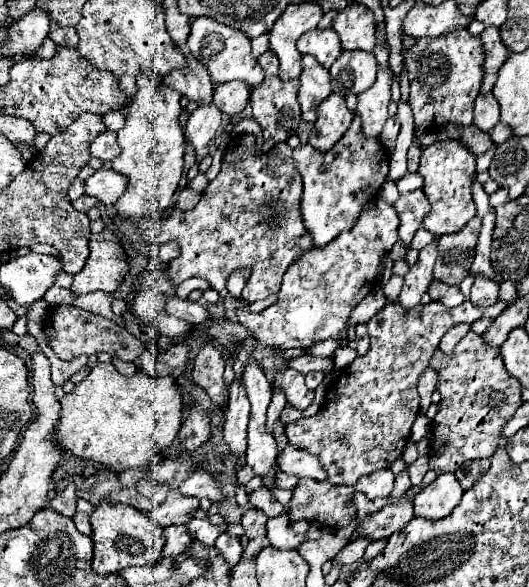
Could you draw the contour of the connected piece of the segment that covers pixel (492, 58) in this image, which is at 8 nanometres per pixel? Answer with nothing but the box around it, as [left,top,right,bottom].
[479,27,509,93]

